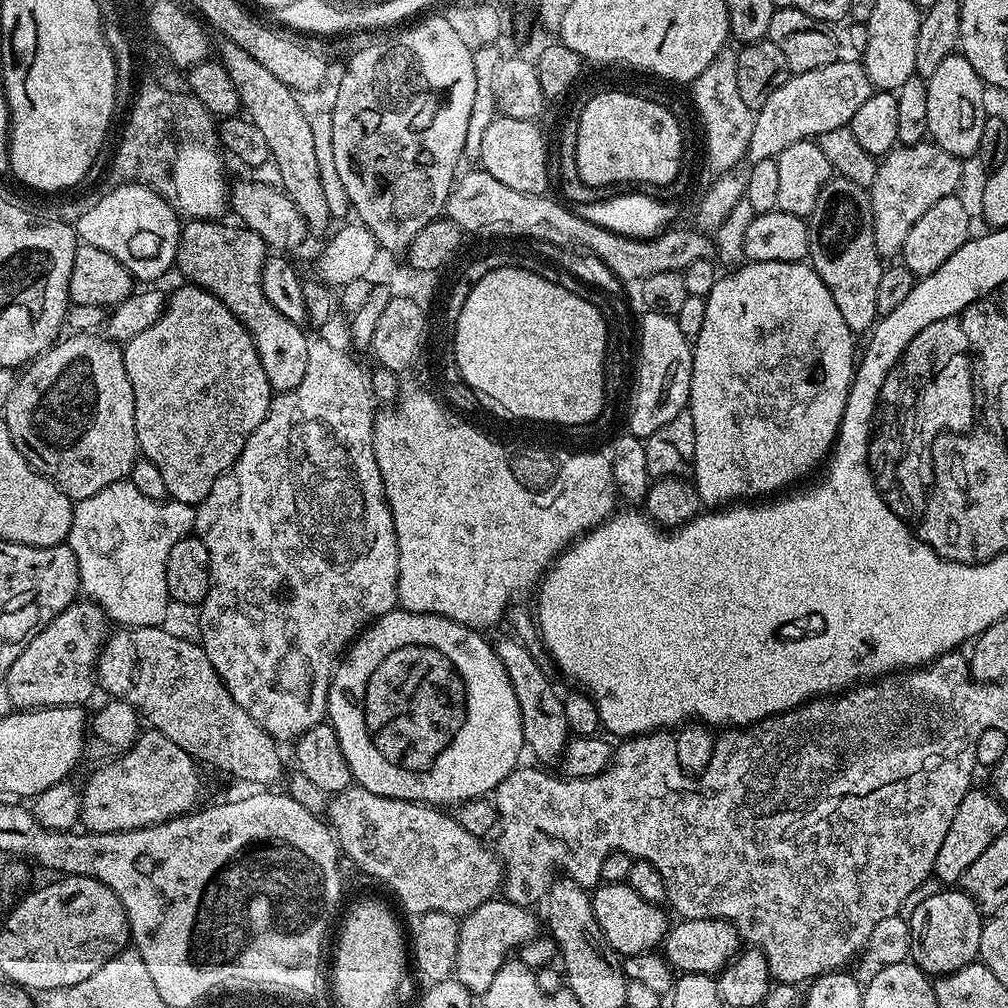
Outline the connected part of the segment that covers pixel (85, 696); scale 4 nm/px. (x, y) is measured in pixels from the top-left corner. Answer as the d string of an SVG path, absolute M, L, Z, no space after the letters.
M87 598L77 599L62 614L50 622L31 640L27 641L19 649L20 652L12 660L12 665L8 668L8 673L4 676L4 688L8 691L8 700L11 707L16 710L35 710L38 708L66 708L69 706L87 705L87 700L91 698L92 691L97 691L96 683L96 659L100 657L102 647L102 635L104 624L109 623L109 618L98 605L92 603Z

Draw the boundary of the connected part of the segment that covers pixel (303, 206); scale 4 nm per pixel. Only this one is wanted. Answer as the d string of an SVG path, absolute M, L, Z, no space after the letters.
M221 39L219 43L219 63L223 64L226 74L230 76L230 82L234 82L234 90L238 90L243 115L252 120L254 126L258 126L258 130L266 137L271 163L276 163L276 172L280 175L279 187L292 199L294 206L298 206L302 218L308 223L309 233L327 233L334 221L330 214L330 205L326 202L326 194L322 191L322 178L318 178L318 158L314 155L314 130L309 113L304 113L303 106L296 101L299 100L297 93L288 88L286 82L278 82L278 78L274 78L274 74L270 74L270 70L266 70L266 66L261 66L255 58L250 58L250 54L242 50L242 46L234 46L234 42L225 39Z

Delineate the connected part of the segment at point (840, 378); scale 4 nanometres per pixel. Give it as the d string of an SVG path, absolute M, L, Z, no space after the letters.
M748 262L724 275L717 279L714 290L710 290L706 298L706 322L702 322L702 334L698 334L692 350L692 381L686 409L694 418L694 462L691 475L700 495L700 503L704 506L728 506L733 502L768 498L799 485L803 481L800 479L810 475L816 467L817 471L827 461L835 445L836 435L840 433L842 414L846 410L854 369L858 364L858 348L856 352L856 344L852 341L855 340L854 334L842 319L834 298L830 298L826 282L818 278L811 263Z

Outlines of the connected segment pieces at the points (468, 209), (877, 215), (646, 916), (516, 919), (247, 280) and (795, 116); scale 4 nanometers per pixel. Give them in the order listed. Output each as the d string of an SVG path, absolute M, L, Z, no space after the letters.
M484 169L470 170L468 173L465 171L453 185L444 211L447 219L454 221L465 233L530 238L554 246L581 248L599 258L619 280L627 283L634 280L643 282L653 274L683 272L691 263L713 255L713 241L703 231L668 228L649 240L614 234L604 227L594 226L577 211L561 201L550 199L550 196L522 194L503 185Z
M931 142L897 146L879 161L870 195L874 242L881 257L899 257L906 242L906 234L910 234L910 226L914 226L914 222L918 222L918 218L922 218L922 214L926 214L926 210L930 210L930 206L938 202L938 198L946 198L957 191L956 187L960 184L960 164L961 157L950 154Z
M627 882L623 884L601 883L591 893L594 906L594 918L598 918L598 926L602 926L602 934L606 942L623 958L659 949L663 945L670 927L669 913L661 905L646 902L642 894L634 894Z
M503 898L482 902L474 911L460 920L460 933L458 934L458 954L454 978L466 990L474 994L483 994L490 982L494 982L494 974L509 959L511 950L519 949L527 940L534 939L538 934L536 928L535 911L531 907L515 905Z
M189 219L180 229L180 241L176 251L175 267L180 268L184 275L183 279L189 284L195 284L198 288L205 288L214 298L218 298L246 326L246 330L254 338L254 346L258 358L262 362L262 371L266 374L266 382L270 382L273 393L279 394L294 390L298 382L302 382L302 377L306 375L306 362L310 362L310 336L304 333L305 329L299 324L290 322L279 310L274 310L274 306L266 299L266 294L262 292L262 266L264 260L270 255L270 249L254 230L243 226L232 224L220 224L219 219L198 220Z
M837 58L827 66L793 73L778 90L770 94L766 105L757 109L745 159L751 165L775 159L782 150L796 141L818 138L829 130L847 127L858 112L858 106L866 102L873 91L869 75L861 61Z

